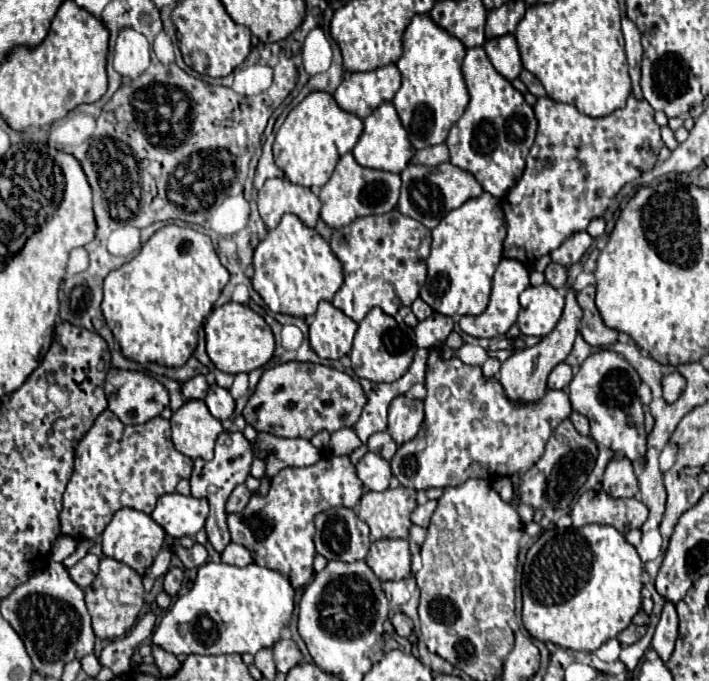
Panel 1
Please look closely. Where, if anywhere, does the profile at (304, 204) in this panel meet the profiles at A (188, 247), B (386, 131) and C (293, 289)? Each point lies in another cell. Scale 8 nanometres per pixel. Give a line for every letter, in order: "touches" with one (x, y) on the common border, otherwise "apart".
A: apart
B: apart
C: touches (297, 218)

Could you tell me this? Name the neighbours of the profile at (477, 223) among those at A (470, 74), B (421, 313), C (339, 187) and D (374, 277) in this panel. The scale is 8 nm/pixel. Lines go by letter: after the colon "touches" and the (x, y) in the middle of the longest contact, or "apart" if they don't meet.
A: touches (492, 196)
B: touches (427, 304)
C: apart
D: touches (426, 264)

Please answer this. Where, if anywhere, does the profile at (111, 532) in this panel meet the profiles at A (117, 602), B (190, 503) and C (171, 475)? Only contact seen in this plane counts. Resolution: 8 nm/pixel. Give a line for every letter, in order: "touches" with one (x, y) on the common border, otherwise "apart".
A: touches (123, 562)
B: touches (163, 528)
C: touches (118, 510)

